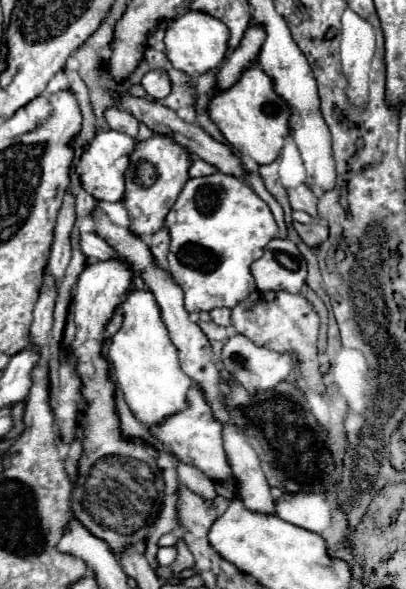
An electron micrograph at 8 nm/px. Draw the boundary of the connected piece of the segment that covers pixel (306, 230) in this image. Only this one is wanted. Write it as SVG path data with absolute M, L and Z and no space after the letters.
M294 222L294 228L298 230L300 238L302 238L310 248L320 246L324 240L328 240L328 234L330 234L330 230L326 228L324 222L312 222L312 224Z

